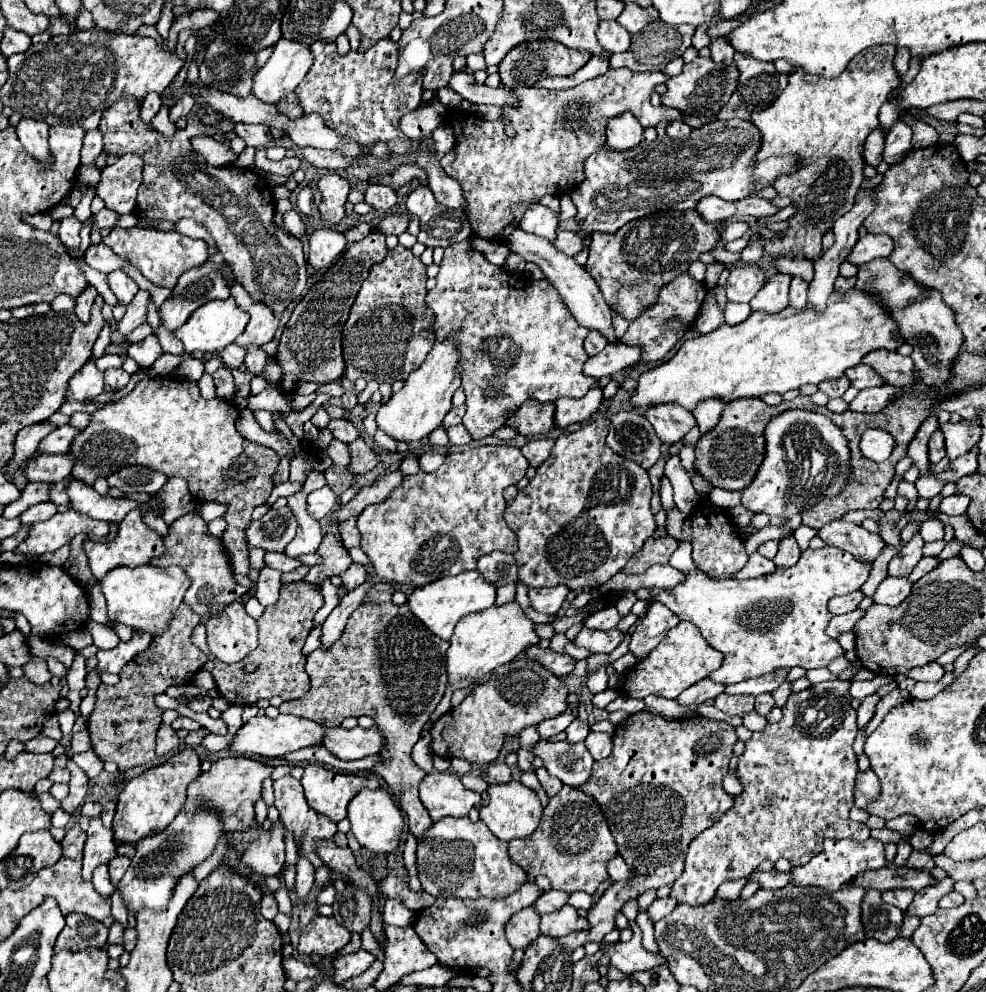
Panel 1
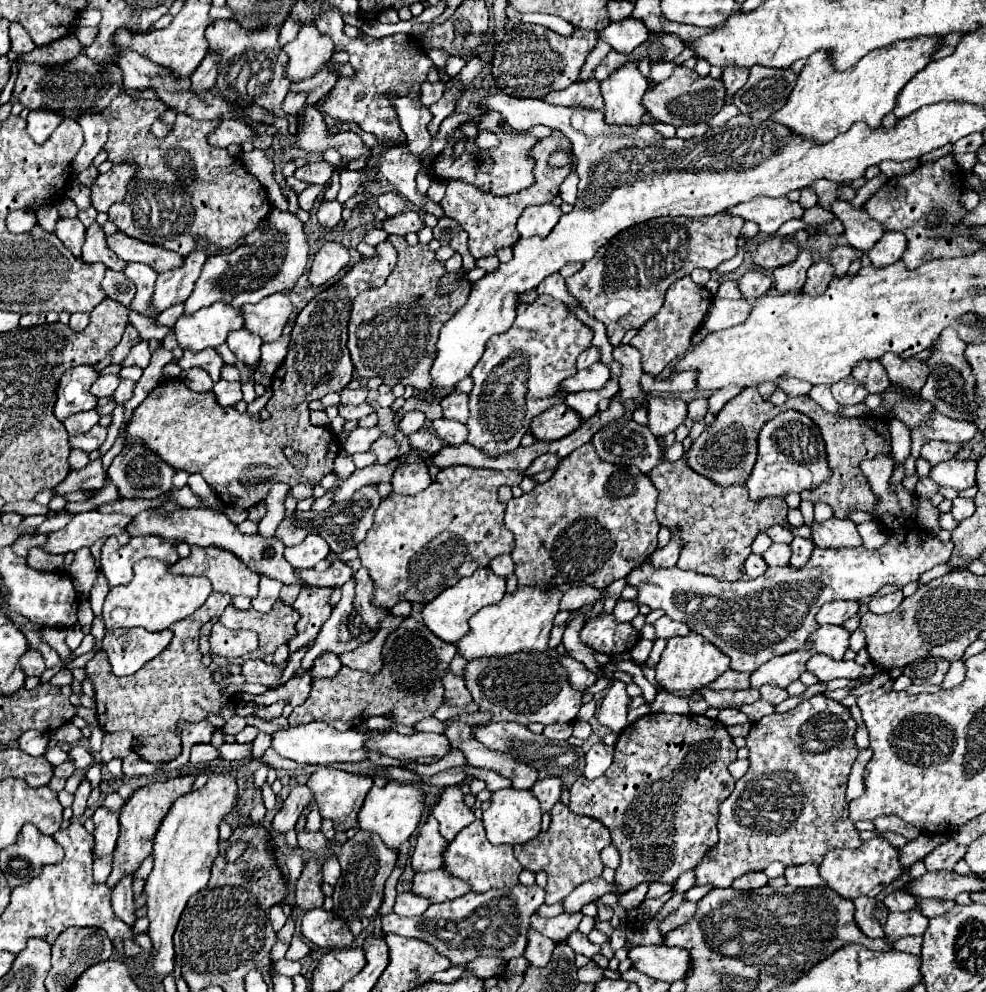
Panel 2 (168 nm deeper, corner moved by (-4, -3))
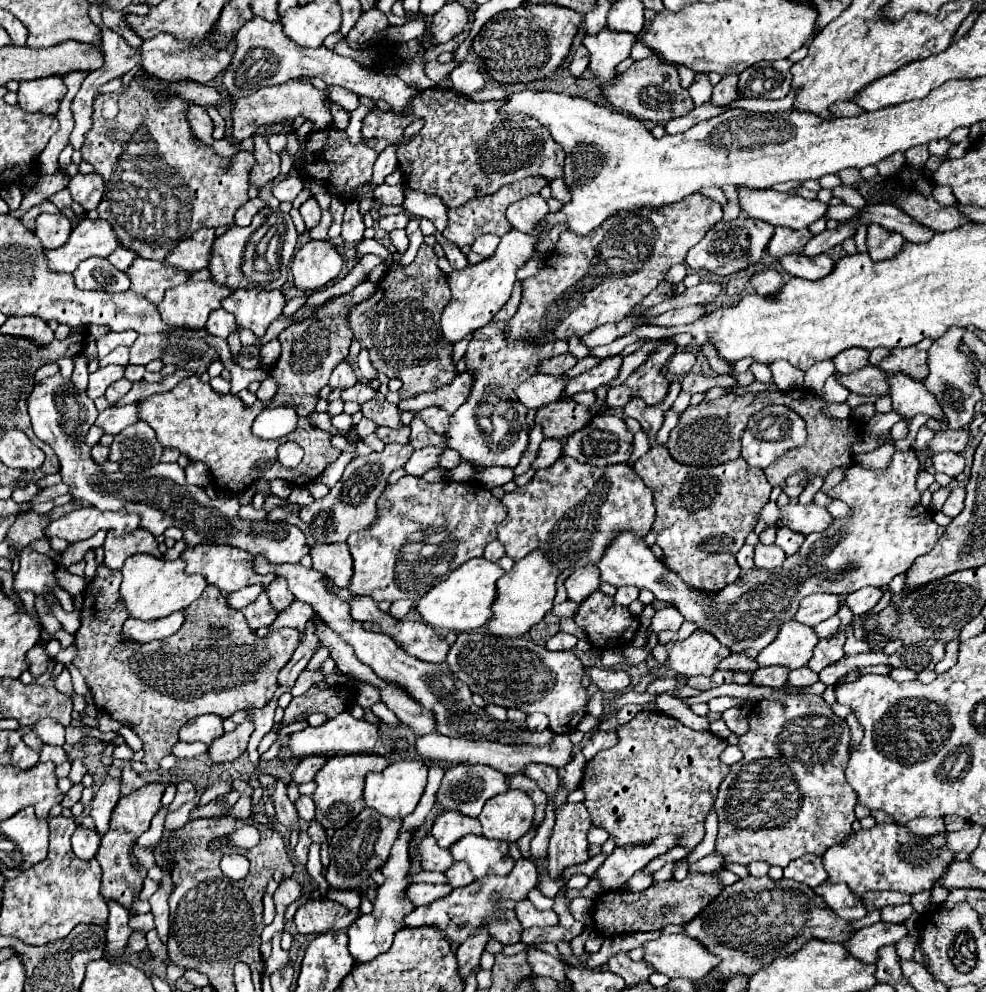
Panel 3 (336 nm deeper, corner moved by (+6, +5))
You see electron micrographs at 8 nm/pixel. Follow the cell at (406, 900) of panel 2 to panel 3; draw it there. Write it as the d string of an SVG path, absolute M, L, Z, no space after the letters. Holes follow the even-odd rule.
M411 884L405 890L405 896L415 904L415 906L423 906L423 904L431 904L433 900L449 894L451 888L449 884Z

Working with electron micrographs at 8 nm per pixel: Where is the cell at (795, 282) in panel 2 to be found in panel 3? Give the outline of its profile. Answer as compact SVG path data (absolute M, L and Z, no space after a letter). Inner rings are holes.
M777 228L777 232L773 234L773 240L767 246L767 254L773 256L775 262L787 254L799 254L799 252L803 252L805 244L809 242L809 236L811 236L811 232L807 228L805 230Z

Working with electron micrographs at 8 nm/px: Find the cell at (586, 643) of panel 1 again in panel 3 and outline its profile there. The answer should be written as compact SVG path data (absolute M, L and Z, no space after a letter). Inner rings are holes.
M599 590L579 604L573 620L585 630L591 646L597 650L617 650L629 644L639 630L639 620Z

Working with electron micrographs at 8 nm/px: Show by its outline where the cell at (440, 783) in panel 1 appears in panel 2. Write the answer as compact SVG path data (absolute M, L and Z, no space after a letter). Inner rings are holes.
M457 786L443 790L439 804L433 808L433 816L437 818L439 832L447 842L455 840L455 836L475 820L473 810L465 806L463 794Z

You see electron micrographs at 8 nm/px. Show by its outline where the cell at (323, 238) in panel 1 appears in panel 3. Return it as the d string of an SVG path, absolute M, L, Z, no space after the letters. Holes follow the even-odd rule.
M311 240L293 256L291 272L295 286L303 292L313 292L339 276L343 258L331 242Z

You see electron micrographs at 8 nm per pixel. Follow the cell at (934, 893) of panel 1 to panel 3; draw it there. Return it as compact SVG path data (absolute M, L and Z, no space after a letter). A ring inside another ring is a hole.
M875 922L867 928L861 928L855 932L855 936L845 942L849 952L857 956L863 962L875 962L879 958L879 948L885 944L895 944L907 934L905 924L893 924L893 922Z

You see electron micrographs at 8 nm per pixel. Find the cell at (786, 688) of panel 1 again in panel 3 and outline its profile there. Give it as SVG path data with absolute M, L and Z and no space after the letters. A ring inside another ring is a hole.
M807 666L789 672L789 684L791 684L791 686L811 686L811 684L815 684L817 680L819 680L819 676L817 676L815 672L811 672Z

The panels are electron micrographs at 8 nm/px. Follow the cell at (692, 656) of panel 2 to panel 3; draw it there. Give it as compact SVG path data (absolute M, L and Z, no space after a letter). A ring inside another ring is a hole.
M693 632L689 638L679 642L667 642L667 662L665 666L673 674L683 676L711 676L717 670L717 664L731 652L721 646L707 632Z

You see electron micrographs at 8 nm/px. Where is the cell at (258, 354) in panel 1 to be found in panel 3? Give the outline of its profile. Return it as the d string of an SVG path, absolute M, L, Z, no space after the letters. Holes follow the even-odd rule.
M221 308L221 310L217 310L217 312L213 312L213 314L209 316L205 328L207 328L207 332L211 332L211 334L223 338L223 340L227 340L239 326L237 326L237 322L235 322L235 316L229 314L229 312L225 312L225 310Z

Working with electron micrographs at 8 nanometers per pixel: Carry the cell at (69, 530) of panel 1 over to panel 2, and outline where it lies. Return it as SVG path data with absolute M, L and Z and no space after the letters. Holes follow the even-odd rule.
M83 512L77 514L63 530L51 532L49 540L41 546L51 554L77 552L83 546L91 546L101 538L115 536L127 544L131 540L127 526L131 524L131 516L123 514L101 514L101 512Z

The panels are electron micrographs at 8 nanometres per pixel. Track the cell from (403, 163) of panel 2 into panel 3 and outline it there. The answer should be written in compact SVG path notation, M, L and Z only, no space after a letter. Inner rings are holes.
M403 186L405 200L403 208L405 212L417 216L417 218L427 218L435 224L437 230L443 230L447 224L447 206L441 202L439 196L425 194L425 192L415 192L407 186Z

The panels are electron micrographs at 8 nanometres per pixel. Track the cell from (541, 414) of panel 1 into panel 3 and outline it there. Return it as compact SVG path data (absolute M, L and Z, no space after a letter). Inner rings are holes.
M555 400L537 410L535 422L541 424L545 438L561 438L577 432L589 422L587 410L587 406L581 406L575 400Z

